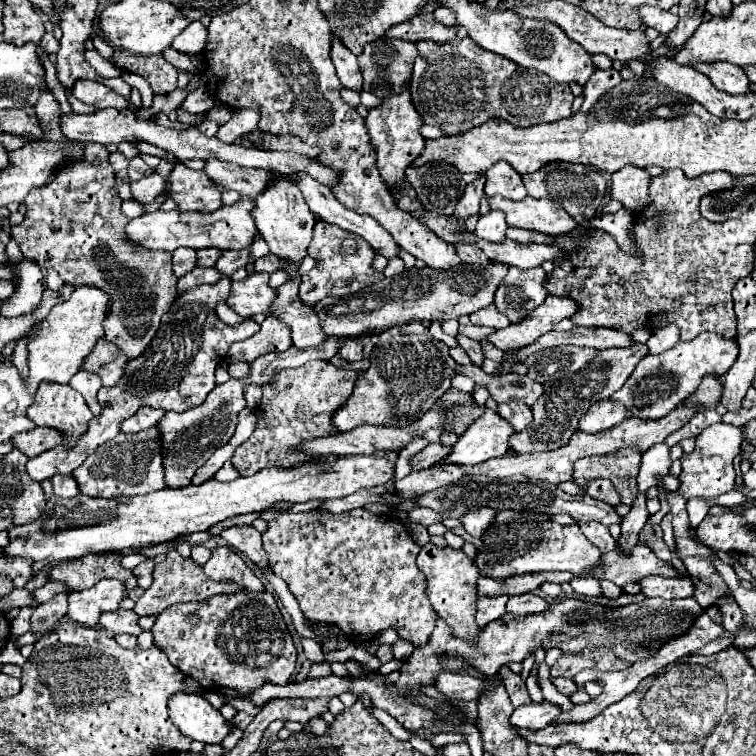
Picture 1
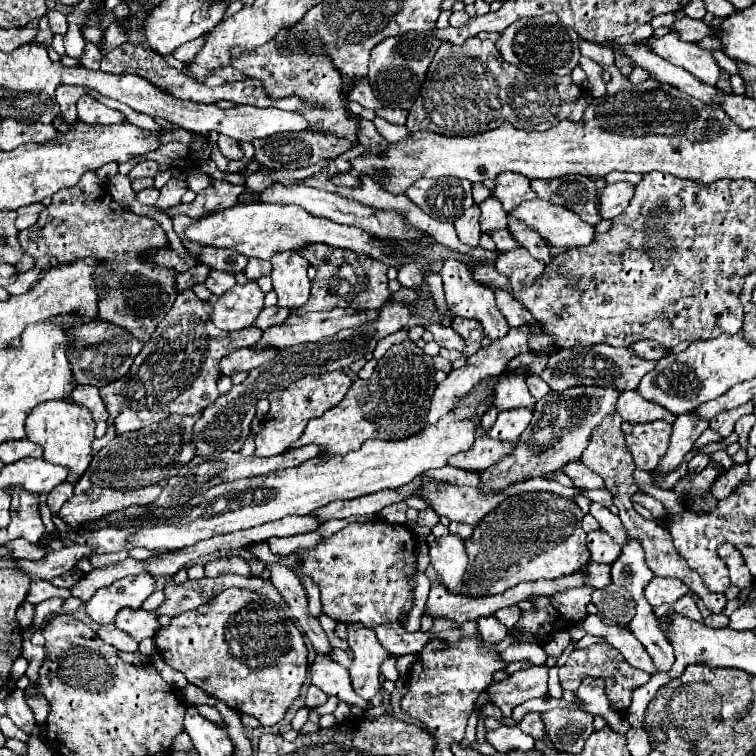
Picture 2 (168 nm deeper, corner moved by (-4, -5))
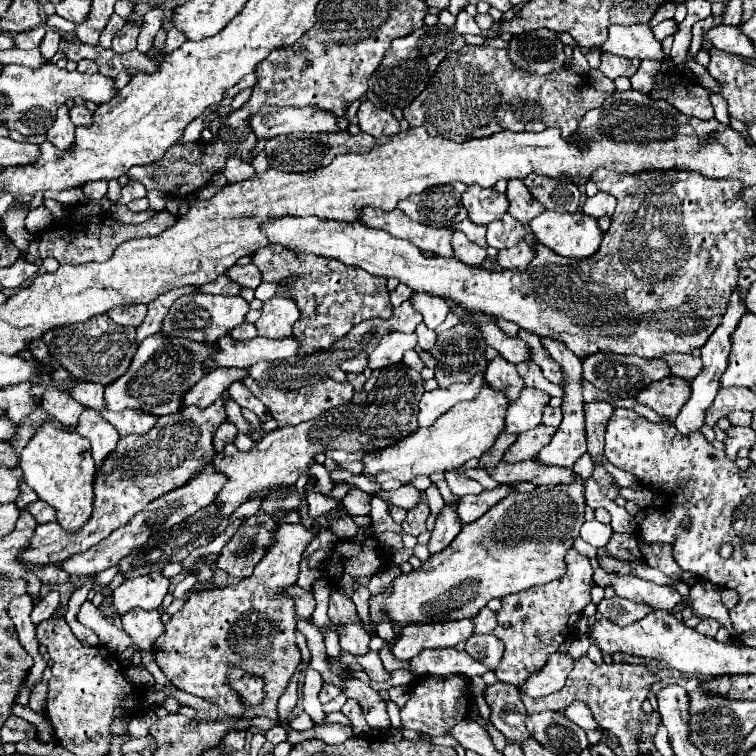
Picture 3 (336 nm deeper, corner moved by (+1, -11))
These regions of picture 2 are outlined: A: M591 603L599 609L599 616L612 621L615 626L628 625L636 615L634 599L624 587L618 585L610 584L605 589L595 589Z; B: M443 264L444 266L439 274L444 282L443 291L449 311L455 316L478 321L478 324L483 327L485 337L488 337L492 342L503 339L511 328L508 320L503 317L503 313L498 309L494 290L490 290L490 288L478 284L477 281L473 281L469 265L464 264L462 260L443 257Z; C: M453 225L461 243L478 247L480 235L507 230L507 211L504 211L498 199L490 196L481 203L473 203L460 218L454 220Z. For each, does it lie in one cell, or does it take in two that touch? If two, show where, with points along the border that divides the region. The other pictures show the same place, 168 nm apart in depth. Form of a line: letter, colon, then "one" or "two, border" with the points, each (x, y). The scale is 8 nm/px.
A: one
B: one
C: two, border (477, 204), (479, 213), (478, 224), (483, 233)

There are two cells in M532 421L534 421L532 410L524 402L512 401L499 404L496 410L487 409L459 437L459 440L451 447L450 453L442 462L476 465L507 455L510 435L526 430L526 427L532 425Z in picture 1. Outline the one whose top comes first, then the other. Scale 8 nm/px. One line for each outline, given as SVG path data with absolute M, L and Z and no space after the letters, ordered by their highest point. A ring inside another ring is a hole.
M512 401L497 406L498 414L506 420L514 433L519 433L526 430L526 427L532 425L534 421L531 408L528 408L524 402Z
M487 409L459 437L442 462L476 465L507 455L513 433L512 426L499 416L497 410Z

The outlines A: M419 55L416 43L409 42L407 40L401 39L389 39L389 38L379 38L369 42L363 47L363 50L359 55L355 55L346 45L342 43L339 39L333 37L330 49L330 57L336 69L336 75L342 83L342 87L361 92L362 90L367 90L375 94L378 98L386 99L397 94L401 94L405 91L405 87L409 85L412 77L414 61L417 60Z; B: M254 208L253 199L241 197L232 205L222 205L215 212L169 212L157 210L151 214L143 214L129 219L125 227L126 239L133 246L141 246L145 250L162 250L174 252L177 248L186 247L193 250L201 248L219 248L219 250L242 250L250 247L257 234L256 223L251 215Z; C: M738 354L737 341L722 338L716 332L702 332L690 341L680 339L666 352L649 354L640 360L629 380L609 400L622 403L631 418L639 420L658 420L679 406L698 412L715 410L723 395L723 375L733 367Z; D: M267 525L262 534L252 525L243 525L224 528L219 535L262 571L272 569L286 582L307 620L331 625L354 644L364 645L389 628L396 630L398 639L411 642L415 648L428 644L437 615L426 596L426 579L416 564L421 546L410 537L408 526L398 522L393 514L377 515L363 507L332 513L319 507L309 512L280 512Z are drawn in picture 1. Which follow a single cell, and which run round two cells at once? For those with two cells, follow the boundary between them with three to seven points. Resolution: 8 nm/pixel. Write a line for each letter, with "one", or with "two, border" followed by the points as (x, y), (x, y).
A: two, border (357, 55), (356, 59), (362, 78), (363, 89)
B: one
C: two, border (722, 376), (712, 373), (708, 374), (679, 405)
D: two, border (261, 534), (262, 548), (268, 558), (269, 568)

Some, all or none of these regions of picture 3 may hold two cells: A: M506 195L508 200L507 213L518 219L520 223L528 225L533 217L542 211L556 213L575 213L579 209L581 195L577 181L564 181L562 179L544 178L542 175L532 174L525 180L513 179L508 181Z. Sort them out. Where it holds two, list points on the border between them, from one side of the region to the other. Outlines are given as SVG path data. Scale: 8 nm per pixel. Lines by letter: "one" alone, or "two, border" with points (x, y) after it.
A: two, border (524, 180), (523, 184), (526, 189), (546, 209)

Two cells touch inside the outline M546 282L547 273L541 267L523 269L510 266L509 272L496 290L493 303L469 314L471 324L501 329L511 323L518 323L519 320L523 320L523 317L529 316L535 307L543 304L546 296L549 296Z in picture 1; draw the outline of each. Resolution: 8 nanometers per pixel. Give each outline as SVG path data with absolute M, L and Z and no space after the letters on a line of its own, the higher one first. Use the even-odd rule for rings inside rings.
M510 266L496 290L493 304L498 312L511 319L511 323L518 323L549 296L546 282L547 273L541 267L523 269Z
M489 304L486 308L477 310L476 312L469 314L471 324L477 326L486 326L495 329L501 329L511 324L511 319L507 319L504 314L498 312L495 304Z

